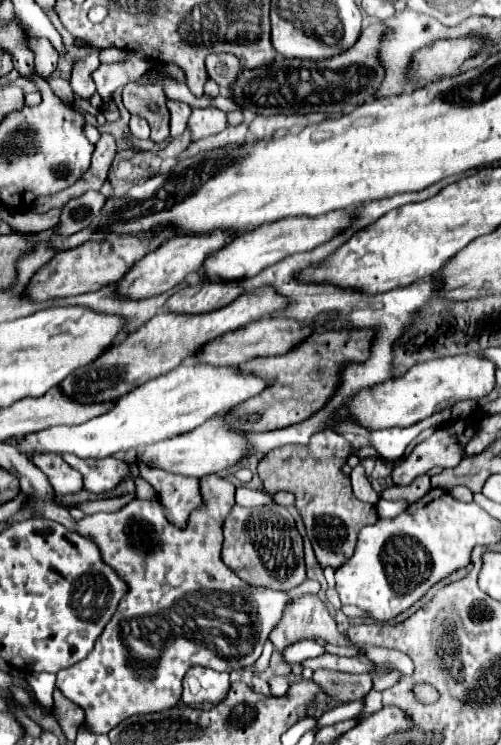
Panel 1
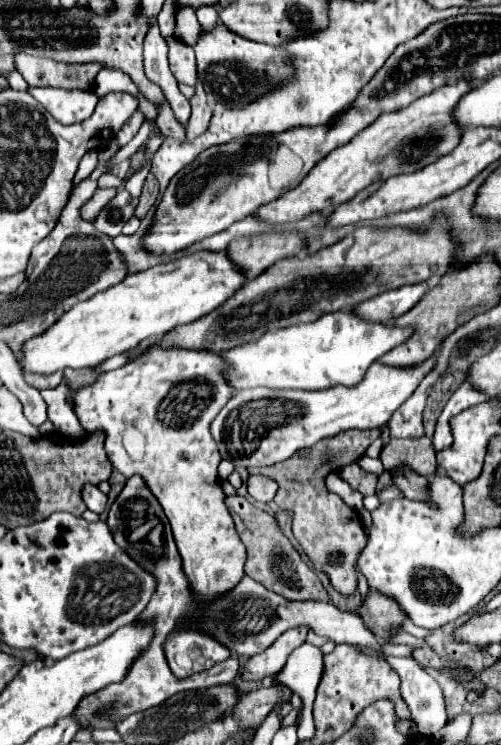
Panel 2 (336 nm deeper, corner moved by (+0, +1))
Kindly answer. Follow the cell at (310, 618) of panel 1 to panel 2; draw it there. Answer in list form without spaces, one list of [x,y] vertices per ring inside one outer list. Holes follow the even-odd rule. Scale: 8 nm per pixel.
[[[304,626],[290,628],[288,632],[284,632],[284,636],[280,636],[280,640],[276,640],[276,644],[272,644],[272,648],[266,648],[260,656],[250,658],[246,668],[242,670],[242,676],[246,680],[262,680],[264,676],[276,676],[286,664],[288,654],[306,642],[306,634],[308,628]]]

